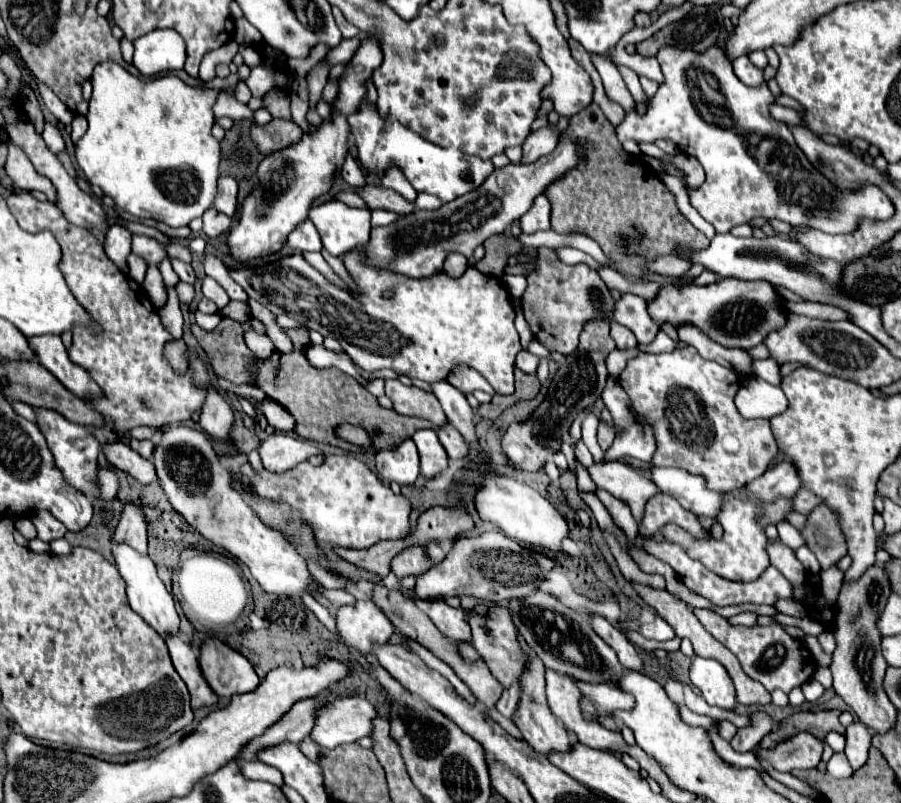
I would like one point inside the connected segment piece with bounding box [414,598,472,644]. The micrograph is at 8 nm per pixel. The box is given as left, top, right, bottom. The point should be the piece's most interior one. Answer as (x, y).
(451, 622)

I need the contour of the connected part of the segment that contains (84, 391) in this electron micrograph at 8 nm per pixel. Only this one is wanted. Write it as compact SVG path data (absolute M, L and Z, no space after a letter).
M46 334L40 338L34 336L30 338L30 346L36 350L38 362L46 370L50 370L70 392L74 392L80 398L94 398L102 394L102 390L86 374L86 370L70 362L60 336L54 334Z

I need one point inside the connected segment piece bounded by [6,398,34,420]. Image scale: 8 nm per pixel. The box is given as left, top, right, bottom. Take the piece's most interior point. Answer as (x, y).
(24, 410)

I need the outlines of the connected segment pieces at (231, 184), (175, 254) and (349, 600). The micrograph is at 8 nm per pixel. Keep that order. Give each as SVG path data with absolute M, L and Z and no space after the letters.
M220 176L218 180L218 194L214 200L214 208L226 216L234 216L236 214L236 206L238 206L238 184L232 176Z
M172 240L172 242L170 242L165 248L170 258L178 258L178 260L182 260L182 262L186 262L186 264L192 260L190 250L188 250L184 244L176 242L176 240Z
M322 588L322 596L328 598L334 606L344 606L344 604L354 604L354 596L342 590L326 590Z

